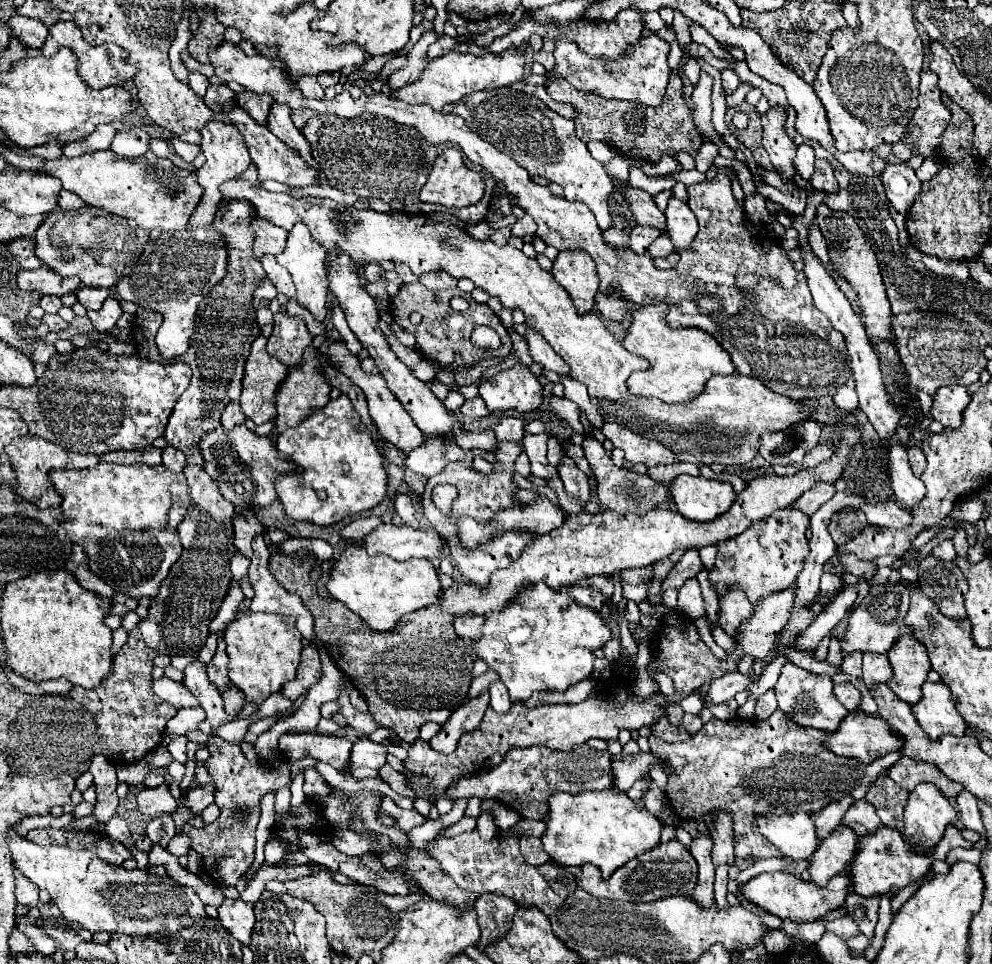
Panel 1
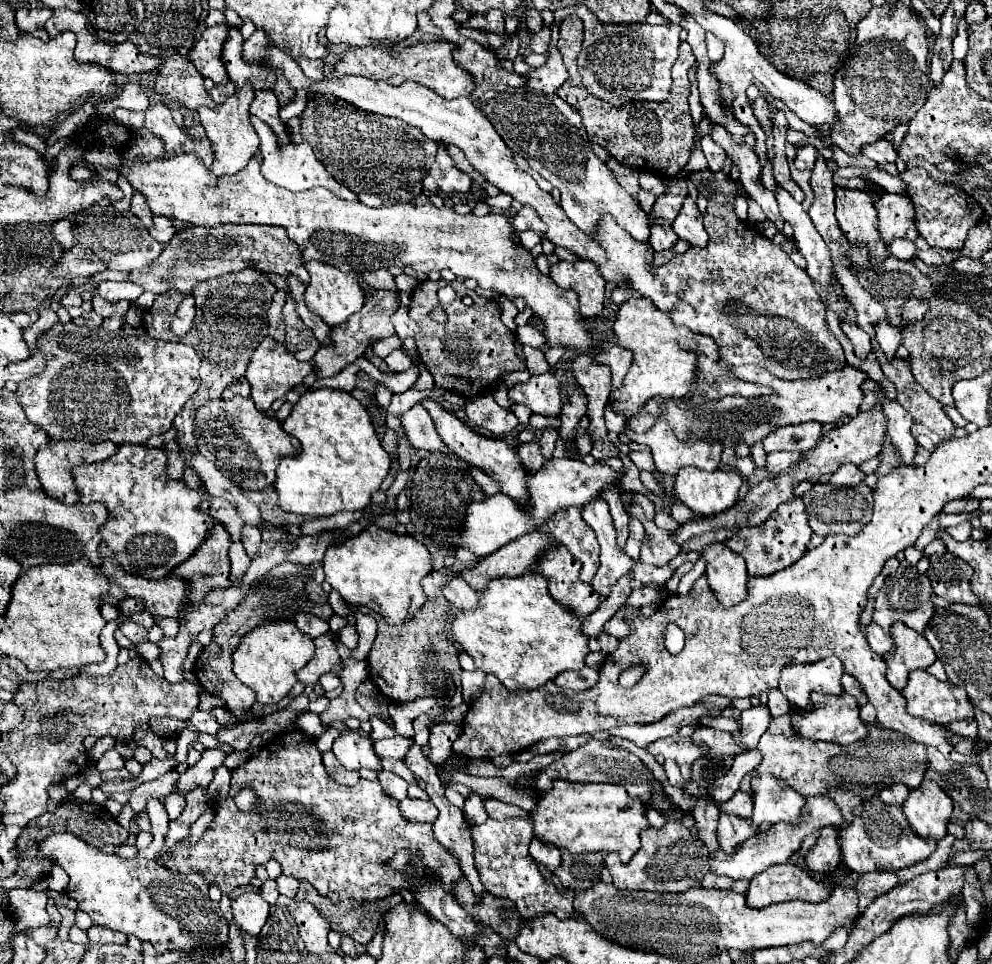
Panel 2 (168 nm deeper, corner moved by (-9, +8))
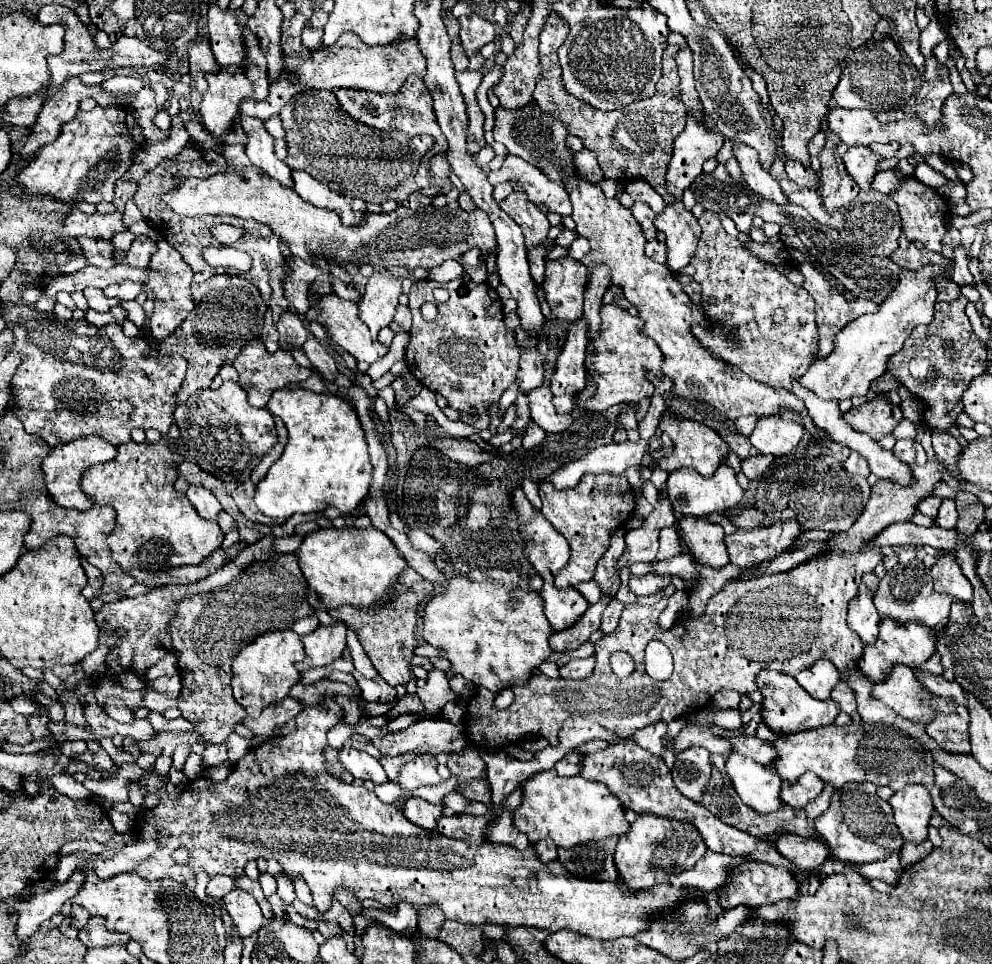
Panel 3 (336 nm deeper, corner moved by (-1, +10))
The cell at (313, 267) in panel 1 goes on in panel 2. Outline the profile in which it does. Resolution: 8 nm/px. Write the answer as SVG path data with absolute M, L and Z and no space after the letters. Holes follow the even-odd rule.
M305 262L305 268L311 274L311 282L309 282L307 292L305 292L307 308L313 314L317 314L329 328L335 328L341 322L347 322L349 316L353 316L355 312L359 312L363 308L365 294L361 290L361 286L357 284L357 278L353 272L345 274L345 272L337 270L335 266L329 266L323 262Z

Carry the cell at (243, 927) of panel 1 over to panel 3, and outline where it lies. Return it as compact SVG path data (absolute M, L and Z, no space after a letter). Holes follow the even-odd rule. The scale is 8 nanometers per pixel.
M235 888L233 892L229 892L223 898L223 902L225 902L225 908L231 914L235 926L237 926L237 932L243 938L255 934L261 928L263 914L261 914L261 908L259 908L257 900L249 892L245 892L241 888Z

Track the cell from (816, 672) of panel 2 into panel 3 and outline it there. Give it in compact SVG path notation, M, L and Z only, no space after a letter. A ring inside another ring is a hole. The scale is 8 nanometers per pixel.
M821 658L811 668L801 670L795 678L809 694L813 694L813 698L827 700L833 686L839 682L839 672L833 662L829 662L827 658Z

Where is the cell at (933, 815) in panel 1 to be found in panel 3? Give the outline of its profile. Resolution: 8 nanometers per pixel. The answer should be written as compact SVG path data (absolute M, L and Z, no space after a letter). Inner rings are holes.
M907 784L889 798L895 824L907 842L927 840L929 820L935 812L929 790L923 784Z

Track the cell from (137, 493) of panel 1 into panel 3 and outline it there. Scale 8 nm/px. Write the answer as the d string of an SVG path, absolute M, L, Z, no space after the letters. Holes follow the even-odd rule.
M159 440L155 444L151 442L127 442L117 446L117 456L105 464L97 464L87 468L81 476L81 490L89 496L95 504L107 504L117 512L115 518L115 530L109 536L111 546L111 558L117 562L123 570L139 568L139 570L165 570L173 566L185 566L185 564L201 564L203 558L207 558L211 552L221 548L223 532L215 520L203 520L193 504L187 500L185 494L179 494L173 484L177 480L177 472L173 464L183 462L183 458L175 456L165 440Z

